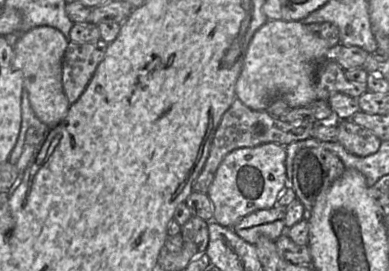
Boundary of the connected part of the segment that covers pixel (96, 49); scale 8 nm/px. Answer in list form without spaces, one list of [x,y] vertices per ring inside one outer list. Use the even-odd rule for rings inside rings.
[[[102,39],[88,43],[69,40],[62,61],[62,85],[70,104],[76,102],[85,90],[104,58],[107,46]]]

